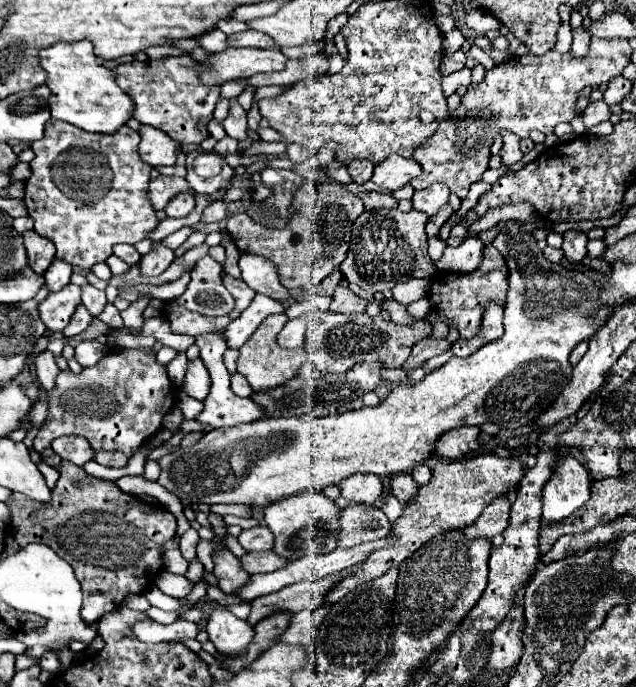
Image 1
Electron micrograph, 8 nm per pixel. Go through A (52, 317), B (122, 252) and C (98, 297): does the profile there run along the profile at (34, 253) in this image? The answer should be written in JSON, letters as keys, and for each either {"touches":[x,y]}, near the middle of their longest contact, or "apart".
{"A":"apart","B":"apart","C":"apart"}

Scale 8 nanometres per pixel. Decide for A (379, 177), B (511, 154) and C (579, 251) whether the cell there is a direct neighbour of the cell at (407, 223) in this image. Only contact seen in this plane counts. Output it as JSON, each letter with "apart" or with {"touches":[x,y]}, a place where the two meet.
{"A":"apart","B":"apart","C":"apart"}

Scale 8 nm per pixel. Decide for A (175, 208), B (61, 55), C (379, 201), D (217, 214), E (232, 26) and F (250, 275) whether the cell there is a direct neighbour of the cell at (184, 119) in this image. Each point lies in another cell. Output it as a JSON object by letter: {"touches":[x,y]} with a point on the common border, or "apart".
{"A":"apart","B":{"touches":[126,92]},"C":"apart","D":"apart","E":"apart","F":"apart"}

